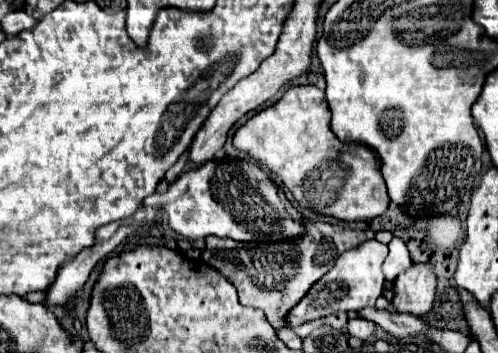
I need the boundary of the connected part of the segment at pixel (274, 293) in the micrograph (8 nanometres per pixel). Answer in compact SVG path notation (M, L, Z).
M333 225L333 231L329 231L331 227L323 227L321 233L313 233L311 237L301 239L301 265L293 265L293 261L289 261L281 251L279 245L265 245L263 249L239 249L235 251L235 241L233 239L219 239L219 237L207 237L205 239L205 251L203 251L203 261L207 265L211 265L213 269L217 269L227 281L231 281L239 293L239 303L243 303L245 307L253 307L253 309L261 309L267 317L267 321L279 329L287 325L287 311L291 311L291 307L295 303L299 303L299 299L303 299L303 295L309 291L309 287L319 281L337 261L337 257L353 247L357 247L357 243L365 243L365 239L373 237L375 233L371 229L347 229L347 227L339 227Z

